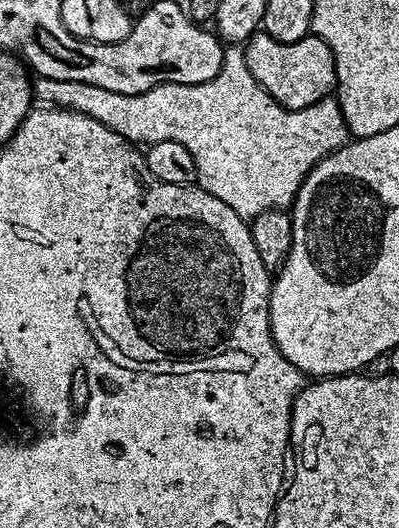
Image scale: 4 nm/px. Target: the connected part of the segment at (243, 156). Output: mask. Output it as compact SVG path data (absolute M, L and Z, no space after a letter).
M229 47L224 50L221 69L209 81L173 85L162 83L139 95L119 95L119 91L107 91L91 83L79 83L75 79L47 79L34 76L31 81L33 96L49 107L69 109L82 113L115 131L123 139L141 147L150 147L171 140L182 144L194 159L196 184L205 192L223 199L235 215L252 219L269 209L288 210L297 198L305 176L327 154L341 149L351 134L343 119L343 111L336 100L326 99L311 107L285 109L278 103L247 69L244 48Z

